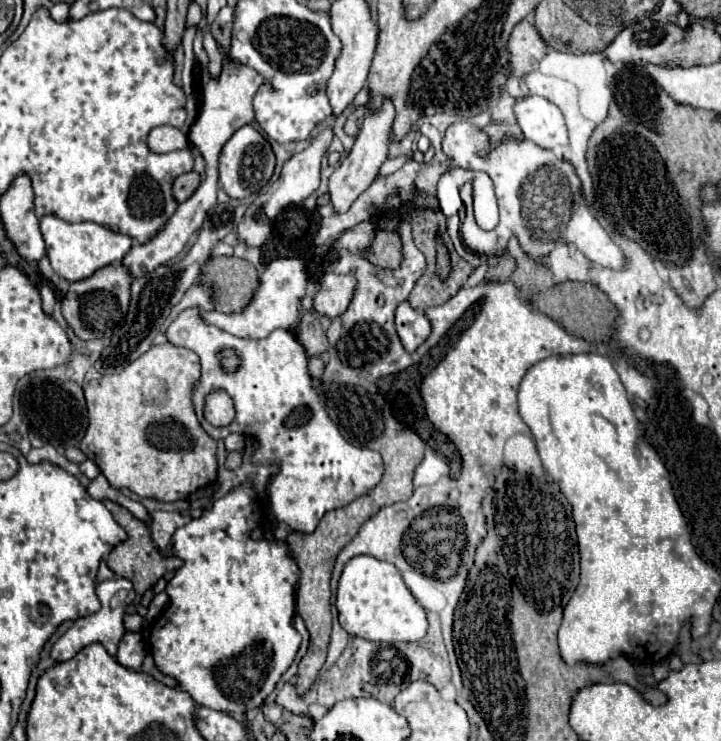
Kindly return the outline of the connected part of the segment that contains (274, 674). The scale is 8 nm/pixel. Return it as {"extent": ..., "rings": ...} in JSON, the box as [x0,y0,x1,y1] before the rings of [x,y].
{"extent":[148,483,302,713],"rings":[[[240,483],[224,497],[216,499],[198,519],[192,519],[174,533],[172,549],[184,565],[166,587],[170,605],[148,631],[150,653],[156,667],[178,679],[180,689],[198,705],[224,713],[246,713],[250,709],[258,709],[274,691],[284,671],[292,665],[302,643],[300,633],[292,625],[294,593],[300,571],[286,543],[252,539],[252,531],[262,517],[256,497],[252,483]]]}

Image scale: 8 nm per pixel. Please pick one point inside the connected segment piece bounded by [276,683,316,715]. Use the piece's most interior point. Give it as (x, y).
(289, 699)

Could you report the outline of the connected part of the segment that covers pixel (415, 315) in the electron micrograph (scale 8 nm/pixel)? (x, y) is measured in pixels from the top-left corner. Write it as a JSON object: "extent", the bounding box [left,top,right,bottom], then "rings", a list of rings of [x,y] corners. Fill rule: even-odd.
{"extent":[396,301,432,353],"rings":[[[408,301],[400,303],[400,307],[396,309],[396,329],[408,353],[414,353],[428,339],[432,331],[430,321],[424,315],[424,311],[412,309]]]}

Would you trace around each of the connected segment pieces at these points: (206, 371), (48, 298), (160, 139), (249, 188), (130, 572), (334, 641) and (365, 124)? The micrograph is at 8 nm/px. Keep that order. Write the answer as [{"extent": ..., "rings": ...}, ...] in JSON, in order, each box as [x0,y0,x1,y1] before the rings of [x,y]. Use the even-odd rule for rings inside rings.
[{"extent":[166,309,382,533],"rings":[[[198,309],[182,311],[168,327],[166,335],[172,345],[186,347],[200,357],[202,379],[194,387],[194,407],[202,427],[214,439],[224,439],[230,433],[244,433],[258,439],[260,449],[254,453],[252,461],[280,465],[280,473],[267,487],[274,517],[294,531],[312,533],[326,511],[346,507],[382,479],[382,457],[372,449],[354,447],[342,437],[312,385],[304,347],[290,331],[276,329],[266,339],[250,341],[234,337],[214,325],[206,325],[200,315]],[[226,347],[234,349],[242,359],[236,373],[226,373],[220,367],[218,351]],[[214,389],[226,391],[236,407],[234,421],[224,429],[210,425],[204,417],[206,395]]]},{"extent":[40,283,56,315],"rings":[[[48,283],[42,285],[40,295],[42,295],[42,309],[44,309],[44,313],[46,313],[46,315],[52,315],[52,313],[54,313],[54,305],[56,305],[56,297],[54,297],[52,289],[48,287]]]},{"extent":[148,127,188,153],"rings":[[[156,127],[150,137],[148,137],[148,147],[156,153],[168,153],[168,151],[176,151],[176,149],[186,149],[188,137],[178,129],[178,127]]]},{"extent":[220,125,274,199],"rings":[[[252,125],[240,127],[230,137],[230,141],[222,147],[222,153],[220,153],[220,183],[232,199],[244,199],[244,197],[260,191],[260,187],[266,185],[268,179],[272,177],[272,171],[274,171],[274,151],[272,151],[270,143],[266,141],[266,137]]]},{"extent":[104,501,166,603],"rings":[[[104,501],[104,505],[106,505],[106,509],[112,513],[112,517],[116,519],[116,523],[120,523],[120,525],[128,531],[128,537],[130,537],[128,541],[116,545],[116,547],[110,551],[110,555],[108,555],[108,567],[110,567],[116,575],[120,575],[120,577],[124,577],[124,579],[130,579],[130,581],[134,583],[134,589],[136,589],[136,593],[138,593],[138,603],[140,603],[142,593],[144,593],[146,589],[150,589],[150,587],[166,573],[164,557],[160,555],[160,551],[158,551],[156,545],[152,543],[150,529],[148,529],[148,525],[146,525],[144,521],[136,519],[126,507],[122,507],[122,505],[118,505],[118,503]]]},{"extent":[326,623,350,669],"rings":[[[334,623],[332,639],[330,639],[330,649],[328,649],[328,659],[326,659],[326,669],[336,663],[336,659],[340,657],[344,647],[348,645],[348,639],[350,639],[350,635],[340,627],[340,623]]]},{"extent":[330,99,396,213],"rings":[[[384,99],[382,107],[366,113],[352,151],[346,155],[346,159],[340,163],[340,167],[330,177],[330,199],[332,199],[332,205],[336,207],[338,213],[344,213],[350,209],[350,205],[356,201],[356,197],[372,185],[372,181],[376,179],[376,175],[380,171],[380,165],[388,159],[394,115],[396,115],[396,111],[394,111],[392,99]]]}]

